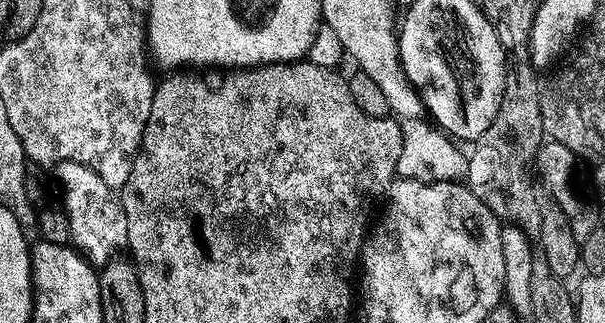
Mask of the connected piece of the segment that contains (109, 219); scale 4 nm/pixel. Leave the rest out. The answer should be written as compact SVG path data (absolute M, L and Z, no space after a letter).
M62 161L55 166L54 173L64 194L62 206L69 218L71 245L92 266L102 268L109 265L117 257L116 252L127 247L128 222L119 197L113 187L86 165L76 164L75 161Z

